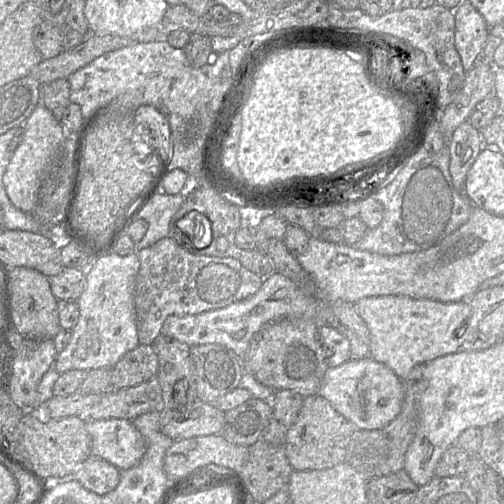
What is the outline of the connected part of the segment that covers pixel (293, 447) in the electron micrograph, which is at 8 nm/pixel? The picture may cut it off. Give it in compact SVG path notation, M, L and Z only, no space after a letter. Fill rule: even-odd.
M319 394L304 398L302 408L293 425L286 429L285 453L294 471L332 468L345 461L353 433L358 429L339 414L331 403Z

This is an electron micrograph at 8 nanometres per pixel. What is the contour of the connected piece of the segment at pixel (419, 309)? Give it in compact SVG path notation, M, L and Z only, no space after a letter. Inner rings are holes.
M385 295L365 297L354 305L370 333L370 357L390 368L401 380L405 380L417 364L461 350L462 337L456 330L468 323L471 314L469 300L440 302Z

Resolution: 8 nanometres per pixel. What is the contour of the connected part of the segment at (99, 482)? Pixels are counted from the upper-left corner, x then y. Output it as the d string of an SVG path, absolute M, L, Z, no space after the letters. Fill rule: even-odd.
M90 456L73 473L73 480L97 495L114 490L120 481L121 471L109 462Z

